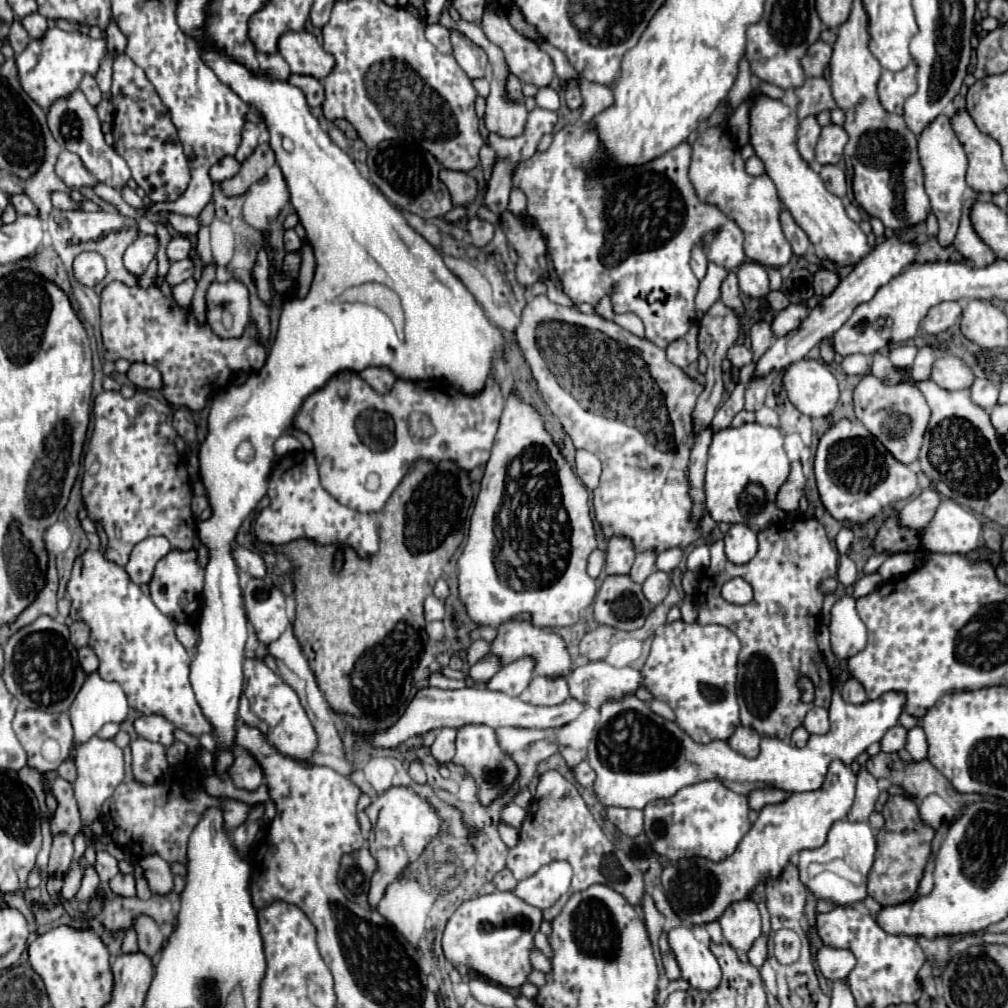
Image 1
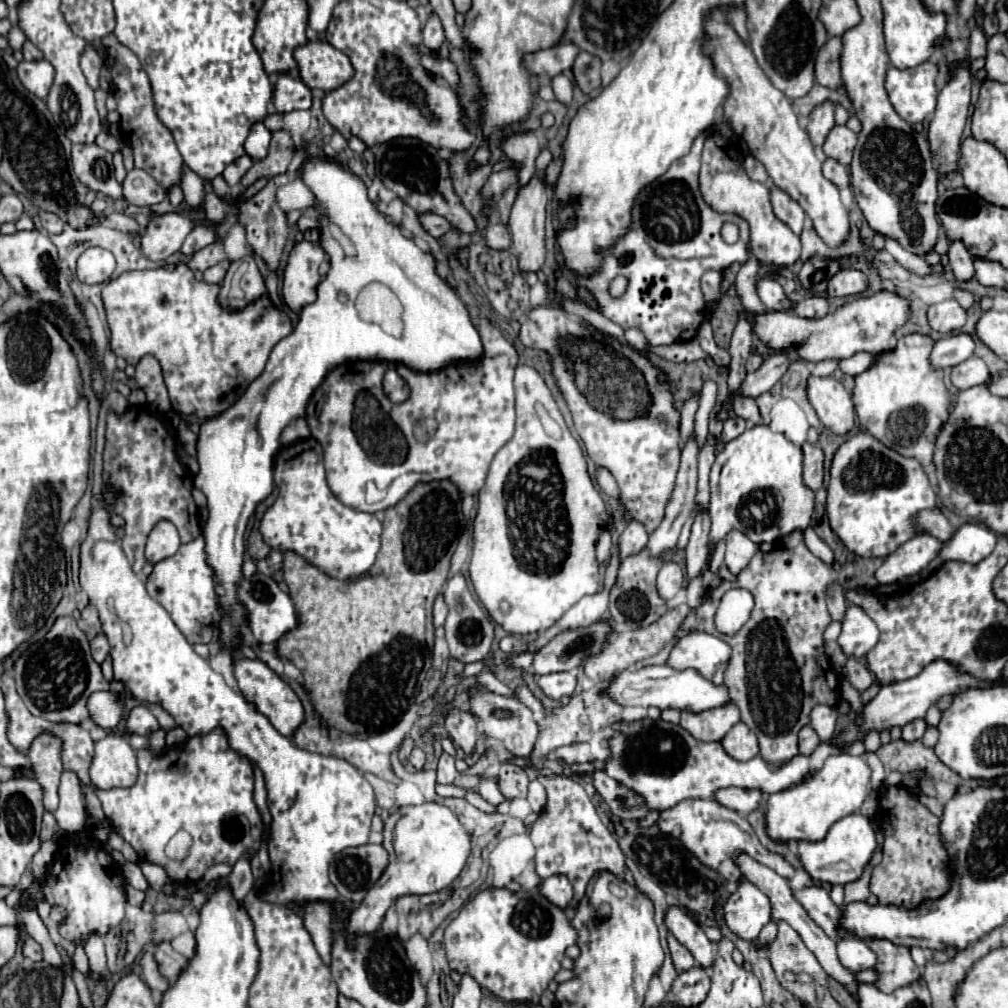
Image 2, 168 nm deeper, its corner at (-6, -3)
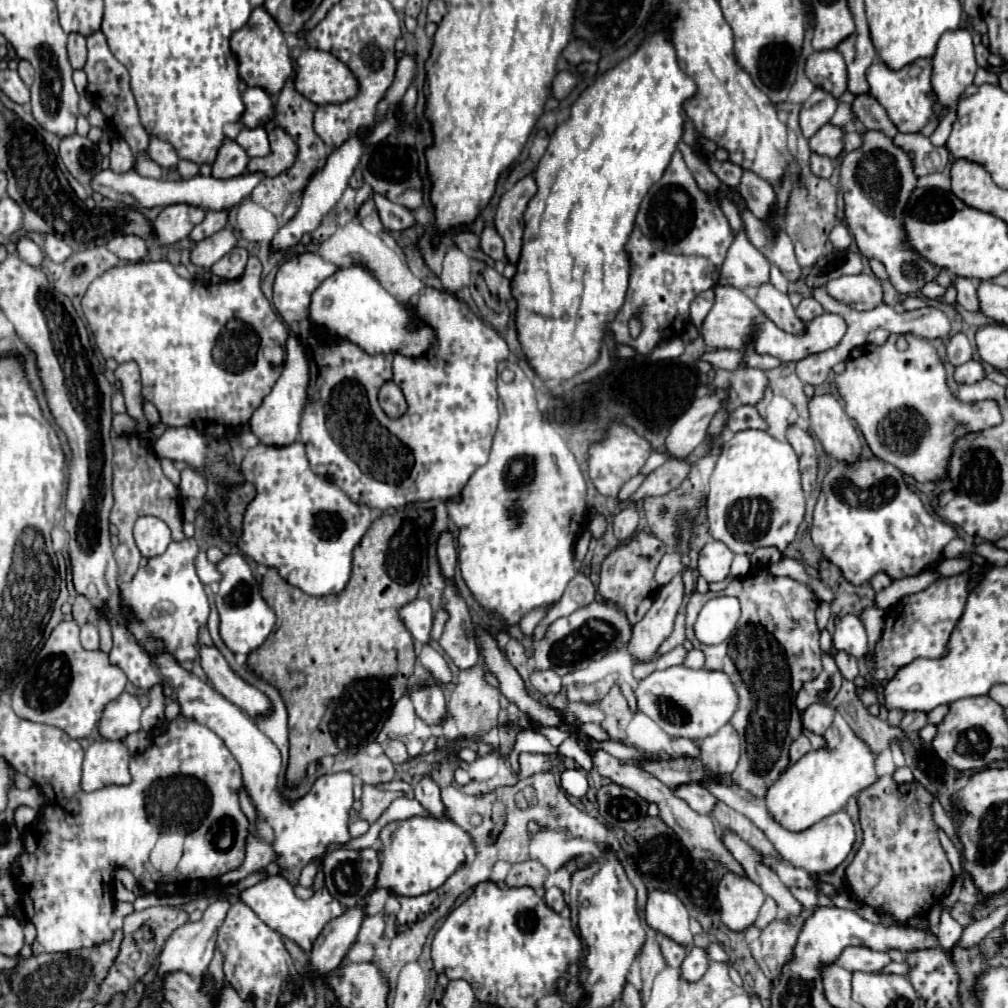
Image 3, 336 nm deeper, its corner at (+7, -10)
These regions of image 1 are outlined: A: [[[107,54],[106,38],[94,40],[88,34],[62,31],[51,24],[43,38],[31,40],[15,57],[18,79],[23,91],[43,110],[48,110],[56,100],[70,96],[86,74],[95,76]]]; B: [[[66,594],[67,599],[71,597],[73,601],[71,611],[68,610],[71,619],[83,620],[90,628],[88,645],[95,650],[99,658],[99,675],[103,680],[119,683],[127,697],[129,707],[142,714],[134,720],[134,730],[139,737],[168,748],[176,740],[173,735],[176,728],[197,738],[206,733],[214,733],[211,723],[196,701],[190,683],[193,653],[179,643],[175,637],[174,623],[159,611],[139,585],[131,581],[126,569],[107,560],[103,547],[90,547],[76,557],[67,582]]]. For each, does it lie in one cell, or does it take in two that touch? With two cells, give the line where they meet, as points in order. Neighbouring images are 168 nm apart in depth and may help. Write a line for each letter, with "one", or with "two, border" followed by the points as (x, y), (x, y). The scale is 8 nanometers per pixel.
A: one
B: two, border (142, 715), (151, 713), (162, 715), (175, 728)

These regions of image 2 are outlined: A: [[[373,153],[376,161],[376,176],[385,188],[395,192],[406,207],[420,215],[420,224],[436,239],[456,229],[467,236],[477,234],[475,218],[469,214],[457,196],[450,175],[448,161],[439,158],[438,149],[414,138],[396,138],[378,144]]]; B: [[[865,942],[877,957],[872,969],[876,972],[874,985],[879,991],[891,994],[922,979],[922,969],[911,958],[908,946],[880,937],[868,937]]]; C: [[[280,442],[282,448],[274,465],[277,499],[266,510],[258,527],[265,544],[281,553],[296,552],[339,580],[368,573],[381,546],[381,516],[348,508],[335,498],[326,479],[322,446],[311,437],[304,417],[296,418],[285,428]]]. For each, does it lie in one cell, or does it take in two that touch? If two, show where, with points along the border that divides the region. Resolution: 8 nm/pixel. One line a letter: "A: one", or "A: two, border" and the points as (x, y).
A: two, border (419, 214), (427, 211), (436, 213), (441, 215), (454, 228)
B: one
C: two, border (310, 437), (304, 437), (292, 443), (282, 445)

